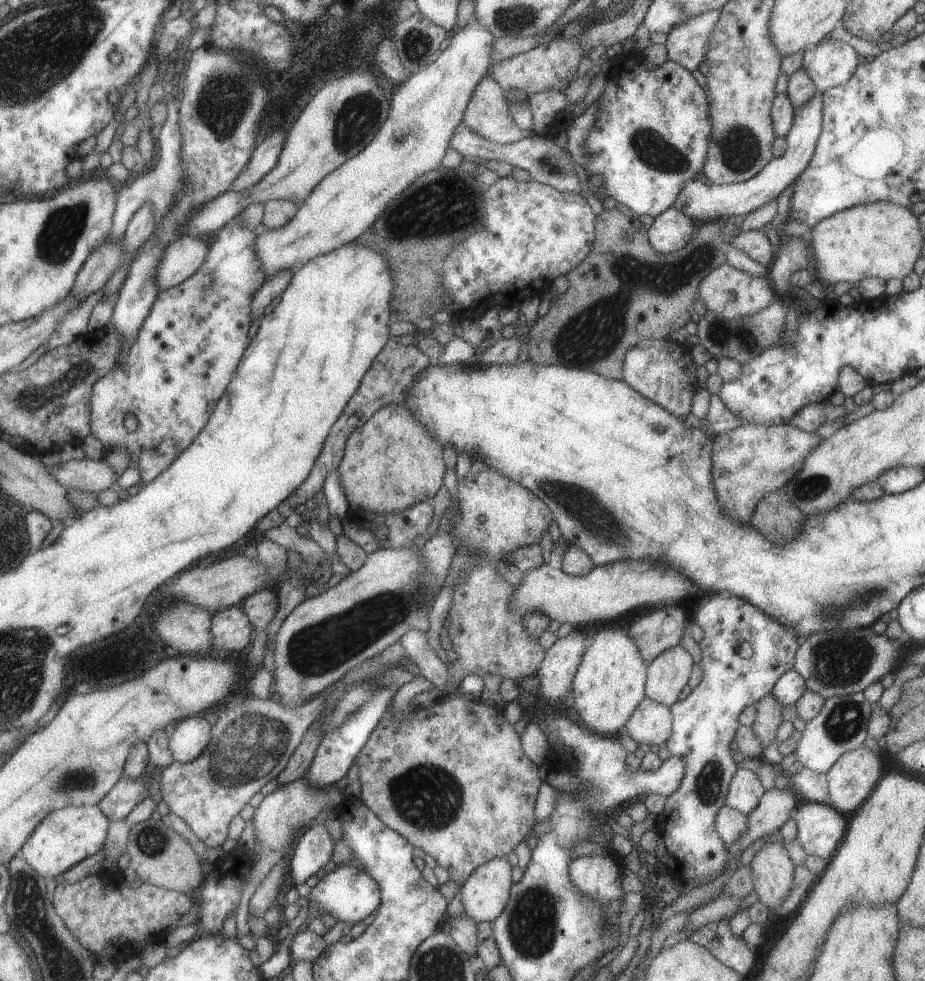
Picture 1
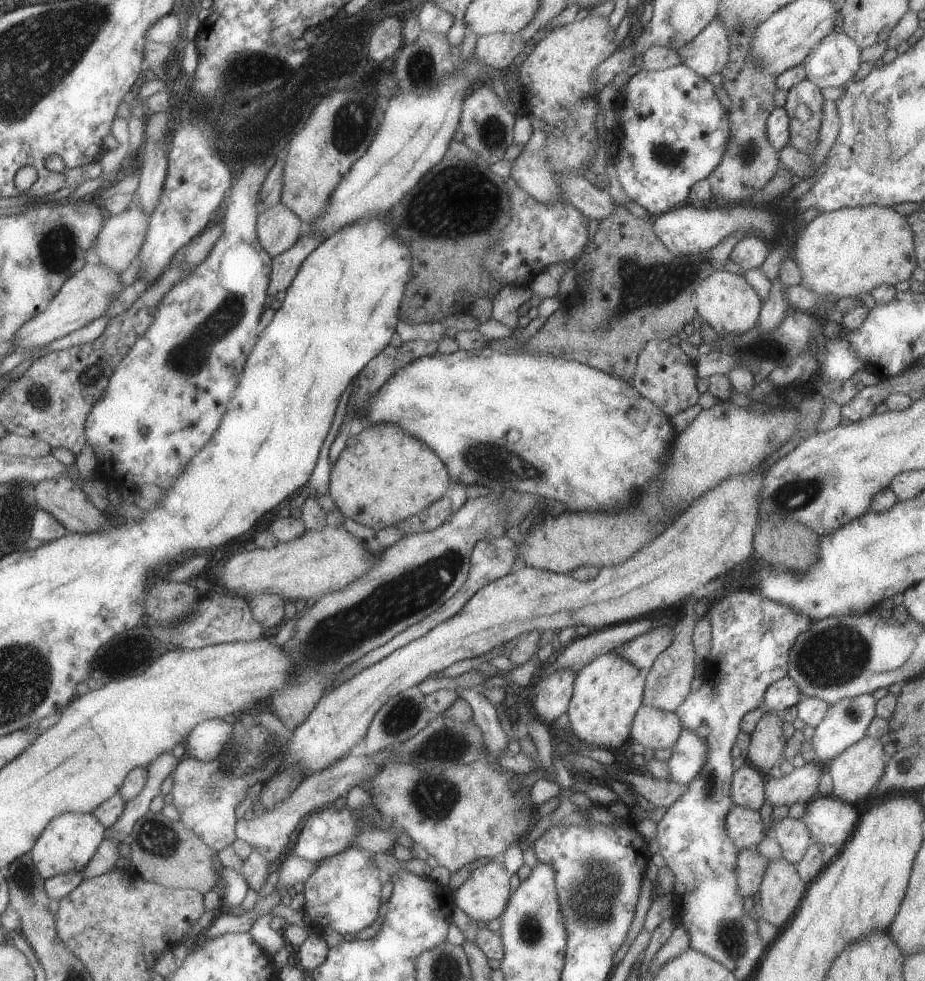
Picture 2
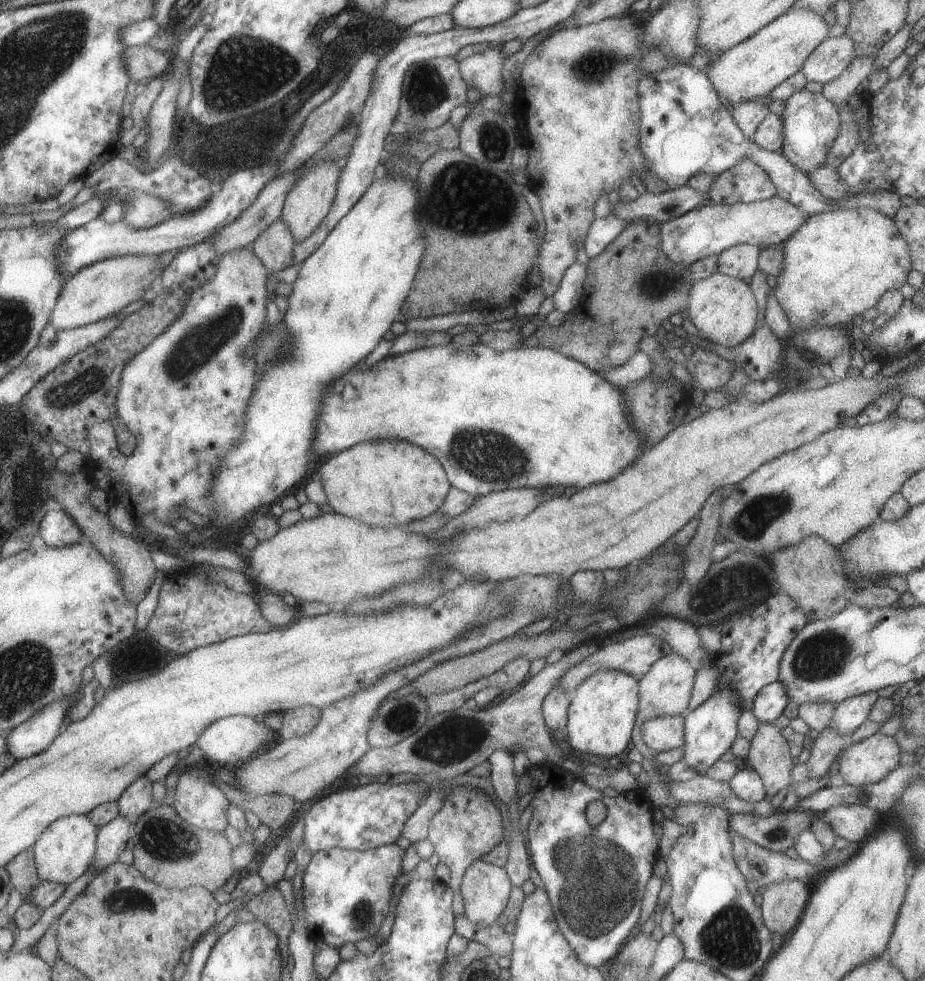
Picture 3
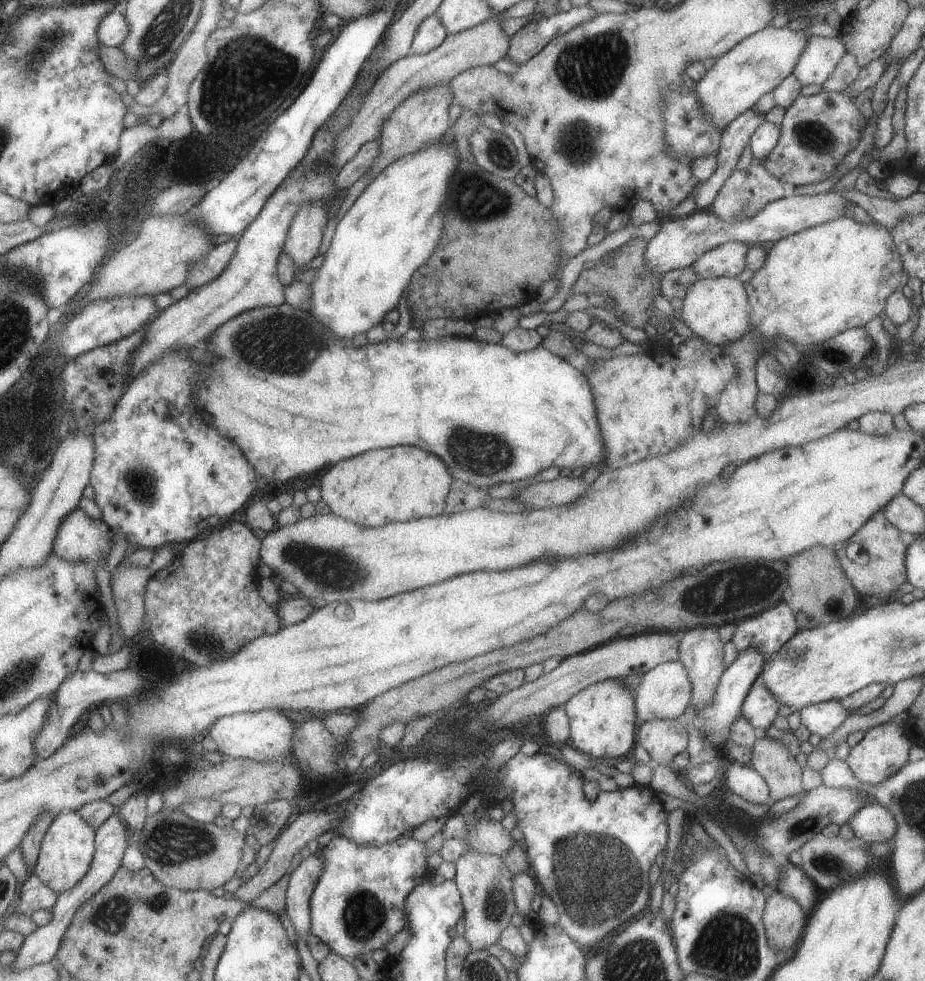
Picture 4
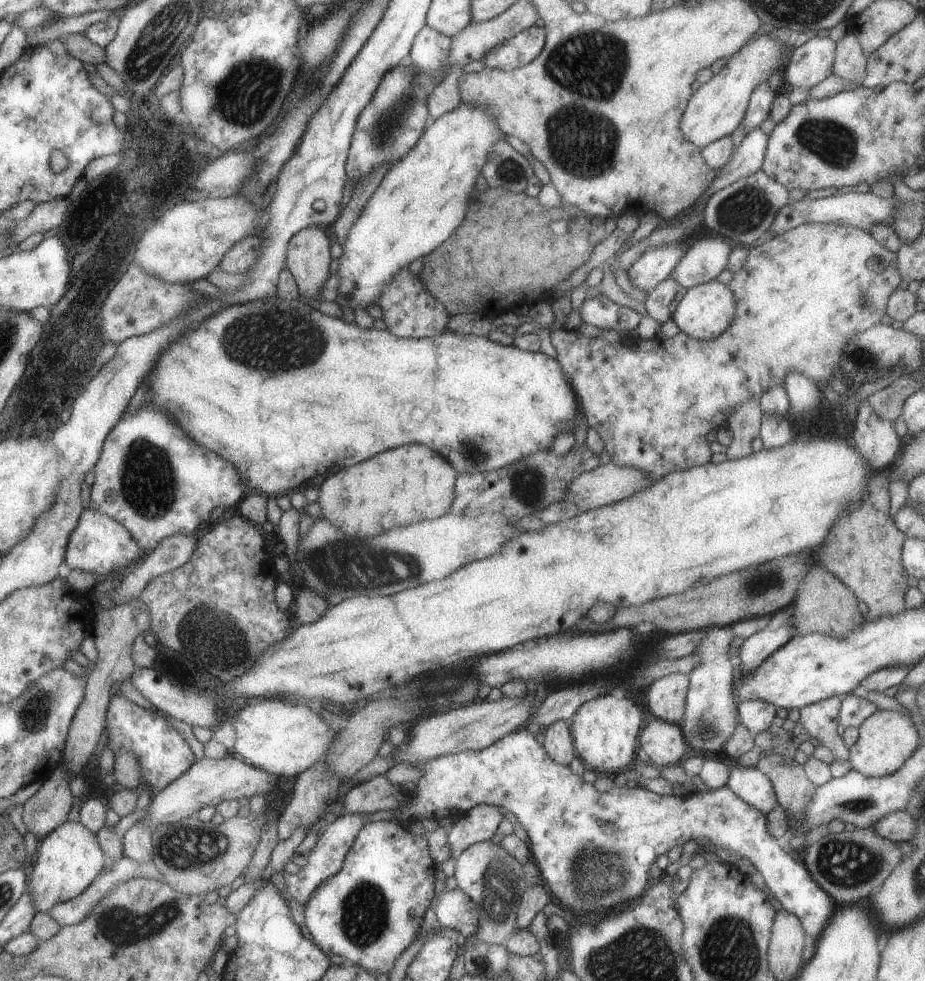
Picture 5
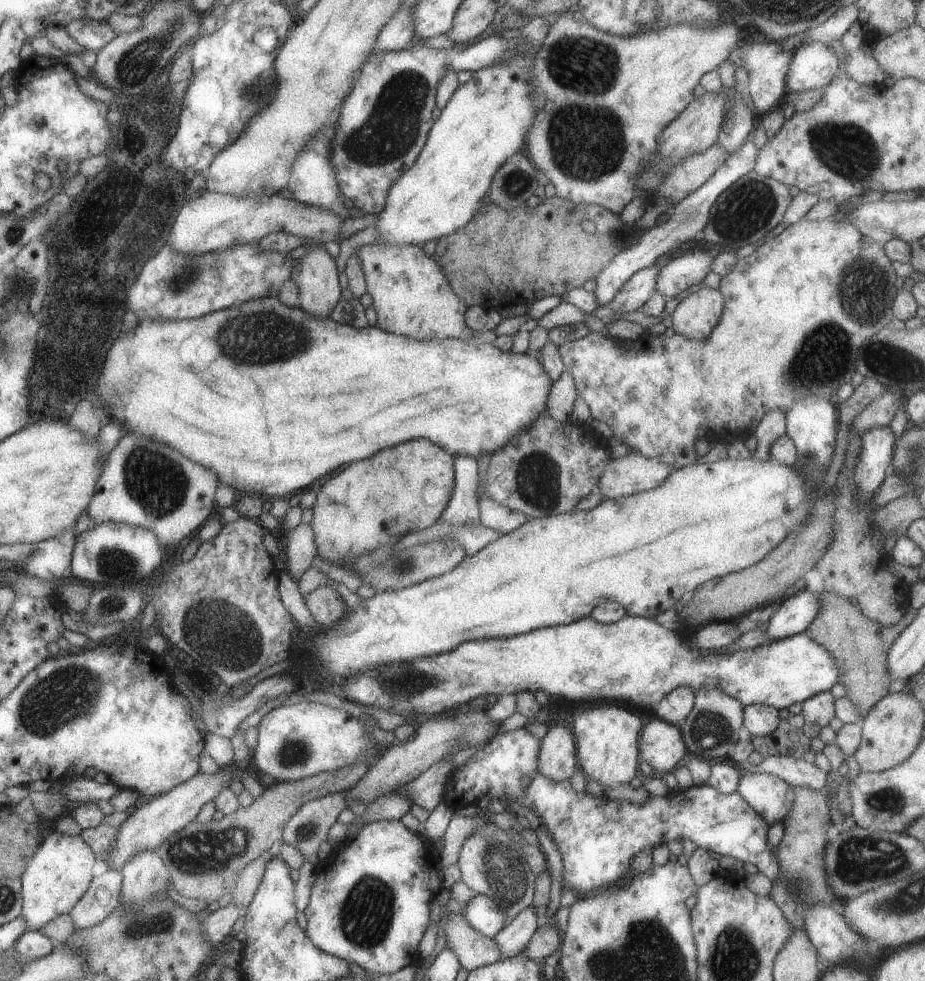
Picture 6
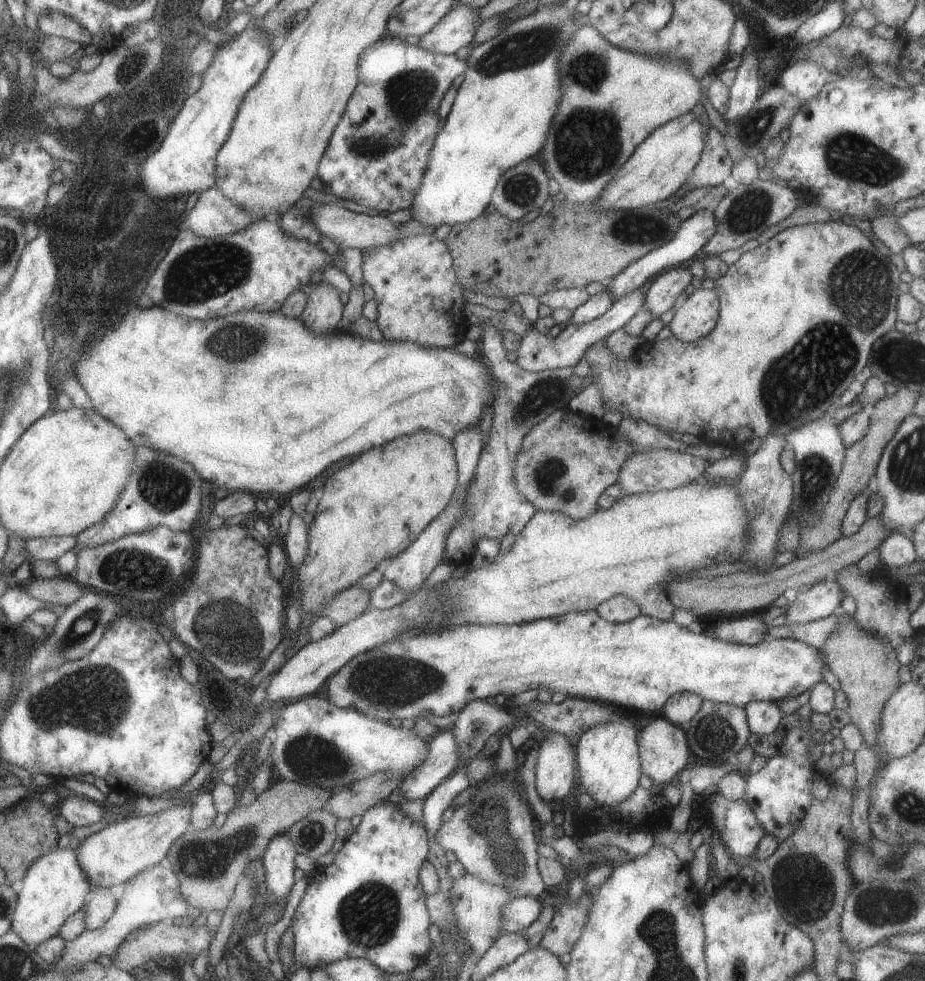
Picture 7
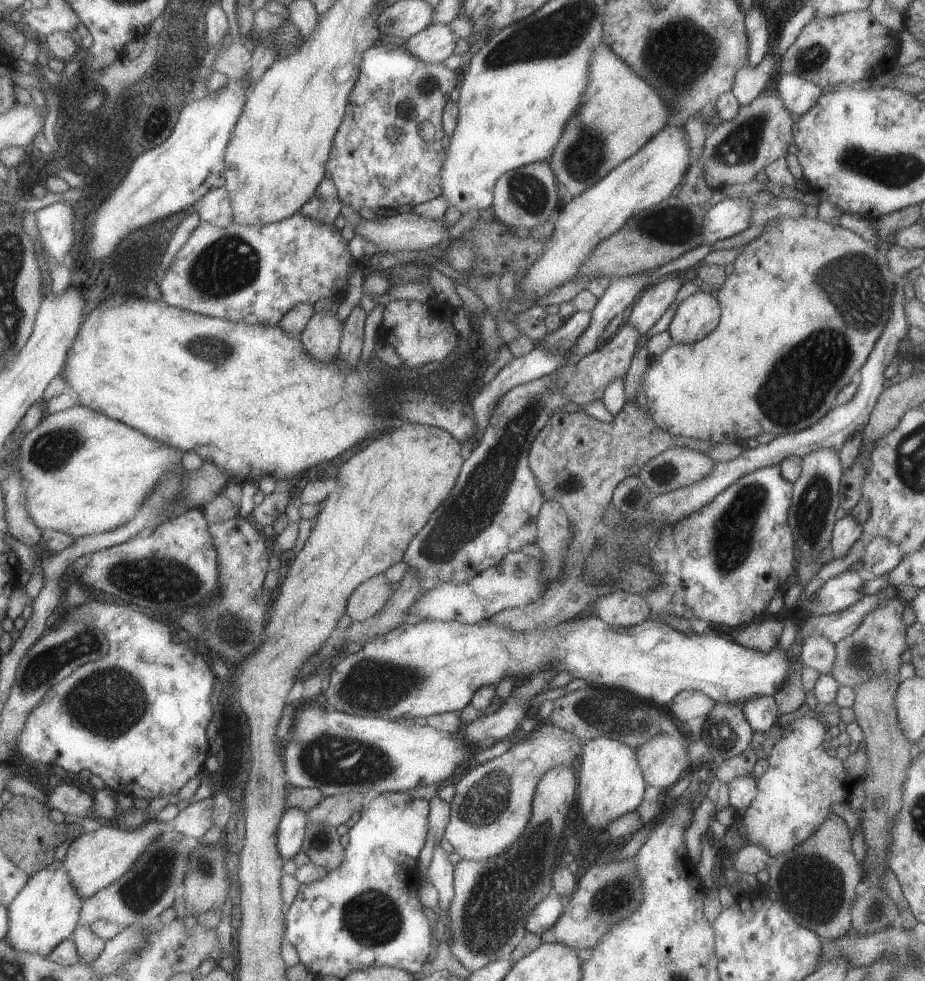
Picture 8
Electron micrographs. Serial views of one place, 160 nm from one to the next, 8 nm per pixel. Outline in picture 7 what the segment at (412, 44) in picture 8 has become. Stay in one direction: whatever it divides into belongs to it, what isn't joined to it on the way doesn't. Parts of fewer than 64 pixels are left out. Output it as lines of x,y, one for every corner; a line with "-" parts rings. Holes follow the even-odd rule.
456,5
447,11
425,34
419,37
417,46
430,53
442,55
453,55
461,46
470,47
472,45
473,34
480,24
476,18
477,9
472,9
467,5

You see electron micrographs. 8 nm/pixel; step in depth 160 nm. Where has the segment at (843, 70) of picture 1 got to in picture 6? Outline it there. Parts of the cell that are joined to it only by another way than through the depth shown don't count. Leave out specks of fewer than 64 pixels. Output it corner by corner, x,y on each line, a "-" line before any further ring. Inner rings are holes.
819,41
809,42
807,46
797,45
792,59
789,63
789,70
786,74
786,88
789,91
801,92
809,89
821,89
827,87
831,79
837,74
839,60
833,51

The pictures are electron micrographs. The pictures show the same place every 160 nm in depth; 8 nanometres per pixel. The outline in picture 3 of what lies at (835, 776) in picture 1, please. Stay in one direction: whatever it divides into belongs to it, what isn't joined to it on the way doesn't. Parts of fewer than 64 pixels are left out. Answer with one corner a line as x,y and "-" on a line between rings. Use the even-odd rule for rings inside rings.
875,732
857,744
845,744
839,758
837,758
838,773
844,784
862,787
871,783
878,783
883,777
886,777
899,765
899,754
903,752
897,744
897,740
898,737
896,736
886,736
881,732

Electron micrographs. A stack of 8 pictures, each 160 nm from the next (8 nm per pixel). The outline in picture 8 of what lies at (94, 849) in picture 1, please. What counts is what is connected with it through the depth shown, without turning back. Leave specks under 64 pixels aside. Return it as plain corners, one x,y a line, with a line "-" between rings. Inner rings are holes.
64,867
39,870
31,876
27,886
17,894
17,899
9,906
9,944
17,950
41,954
48,958
63,940
70,939
76,932
85,900
75,890
73,880

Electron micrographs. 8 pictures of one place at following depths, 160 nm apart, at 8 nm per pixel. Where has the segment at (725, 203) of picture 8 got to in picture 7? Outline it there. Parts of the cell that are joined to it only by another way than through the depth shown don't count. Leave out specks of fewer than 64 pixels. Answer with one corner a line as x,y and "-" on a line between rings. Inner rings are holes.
699,209
690,218
679,222
679,228
675,230
670,240
667,240
663,246
647,252
645,256
641,256
635,262
631,262
620,274
614,278
607,280
607,290
615,300
629,294
633,288
641,288
645,282
653,280
659,272
667,270
667,268
674,268
677,264
683,264
691,259
699,250
705,245
705,242
715,234
715,218
711,210

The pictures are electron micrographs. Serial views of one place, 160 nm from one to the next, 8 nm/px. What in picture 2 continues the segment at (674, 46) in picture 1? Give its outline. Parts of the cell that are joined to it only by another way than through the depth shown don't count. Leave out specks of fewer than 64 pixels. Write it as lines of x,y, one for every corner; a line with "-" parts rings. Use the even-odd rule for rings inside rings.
715,16
699,34
677,50
681,64
700,74
709,76
721,72
729,60
729,43
726,28

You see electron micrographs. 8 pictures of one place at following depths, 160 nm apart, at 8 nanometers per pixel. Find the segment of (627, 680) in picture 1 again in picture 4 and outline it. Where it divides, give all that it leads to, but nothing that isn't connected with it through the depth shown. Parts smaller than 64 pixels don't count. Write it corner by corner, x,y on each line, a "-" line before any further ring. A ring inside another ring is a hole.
605,679
581,689
563,704
568,716
569,745
591,758
616,758
620,760
633,746
635,736
634,695
618,680

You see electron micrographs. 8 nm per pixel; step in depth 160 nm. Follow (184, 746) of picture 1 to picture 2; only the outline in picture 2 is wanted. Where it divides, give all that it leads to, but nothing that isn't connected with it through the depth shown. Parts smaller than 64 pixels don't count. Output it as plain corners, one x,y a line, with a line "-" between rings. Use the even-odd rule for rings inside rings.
208,720
199,724
189,735
186,751
194,759
209,762
217,759
232,740
233,720

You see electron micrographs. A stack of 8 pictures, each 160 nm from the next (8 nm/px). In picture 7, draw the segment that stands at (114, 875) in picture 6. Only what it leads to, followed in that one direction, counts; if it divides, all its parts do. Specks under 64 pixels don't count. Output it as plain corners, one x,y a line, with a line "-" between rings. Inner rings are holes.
115,888
93,890
87,900
86,925
90,931
102,929
115,914
118,907
119,891

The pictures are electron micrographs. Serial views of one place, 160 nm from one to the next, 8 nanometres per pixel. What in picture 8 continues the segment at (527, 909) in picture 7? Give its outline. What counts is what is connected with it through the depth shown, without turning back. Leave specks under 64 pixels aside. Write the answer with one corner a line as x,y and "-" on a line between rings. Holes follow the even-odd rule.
556,895
545,896
539,904
533,906
533,910
529,910
525,918
527,934
539,937
545,930
552,928
557,918
564,913
563,909
563,904

